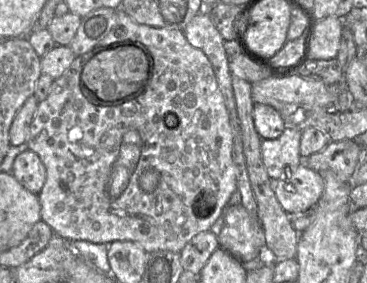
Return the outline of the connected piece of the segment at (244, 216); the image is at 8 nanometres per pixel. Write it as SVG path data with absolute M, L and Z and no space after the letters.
M242 204L227 206L218 241L220 247L242 263L256 259L265 249L265 233L258 217L251 216Z

